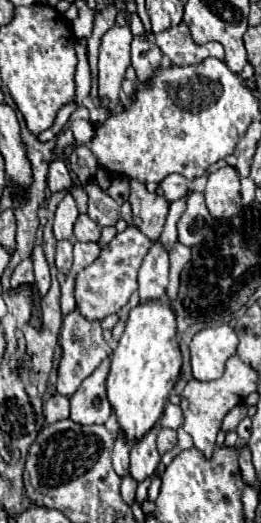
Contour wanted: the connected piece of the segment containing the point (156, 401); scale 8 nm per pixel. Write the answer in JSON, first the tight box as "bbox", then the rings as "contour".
{"bbox":[107,301,181,443],"contour":[[[147,301],[131,309],[113,357],[107,377],[107,399],[117,415],[119,429],[129,443],[139,441],[163,417],[169,393],[175,387],[181,369],[181,351],[175,337],[175,315],[169,303]]]}

